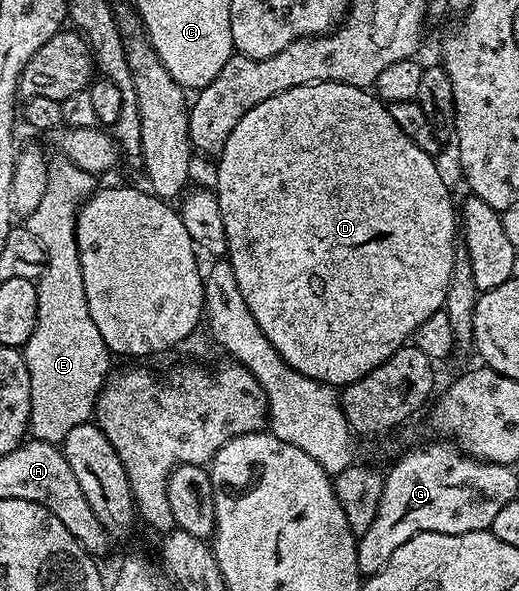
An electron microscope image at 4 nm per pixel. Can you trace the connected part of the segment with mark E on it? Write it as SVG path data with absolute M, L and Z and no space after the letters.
M63 155L56 156L49 166L47 175L47 189L37 204L36 211L32 211L24 221L46 252L46 270L38 278L38 325L32 335L26 340L24 356L28 375L30 376L30 428L29 436L35 441L47 441L58 445L72 431L72 427L87 424L94 417L94 407L98 403L98 394L106 383L111 372L110 360L112 354L107 349L104 339L100 339L100 331L96 331L96 323L92 323L92 315L88 311L88 299L84 295L84 279L82 268L78 262L78 248L76 247L76 219L83 201L95 192L95 174L81 170Z

